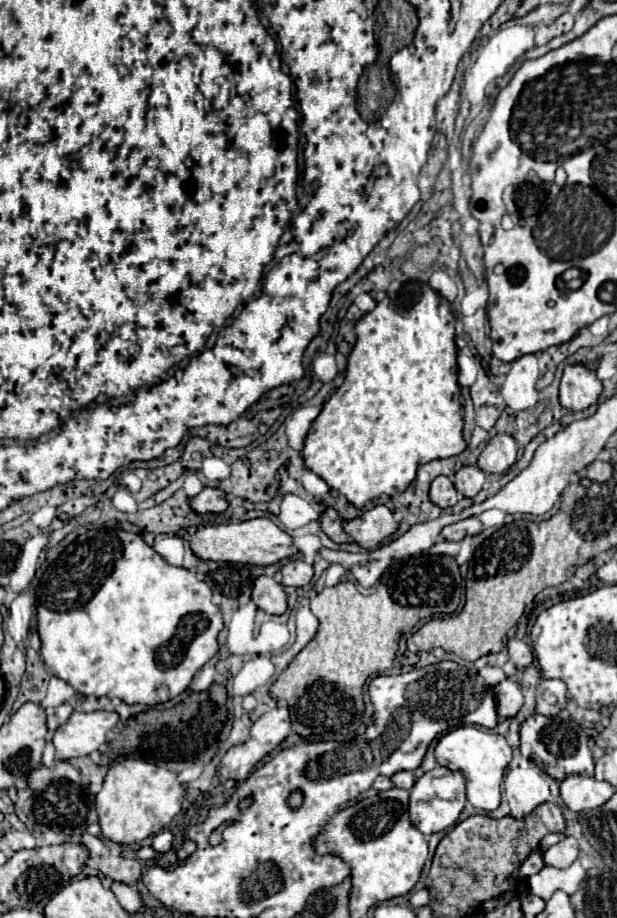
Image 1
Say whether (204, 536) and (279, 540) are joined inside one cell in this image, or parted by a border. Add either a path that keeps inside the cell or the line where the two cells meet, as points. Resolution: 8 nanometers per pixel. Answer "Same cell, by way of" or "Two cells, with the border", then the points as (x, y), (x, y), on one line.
Same cell, by way of (241, 541)

